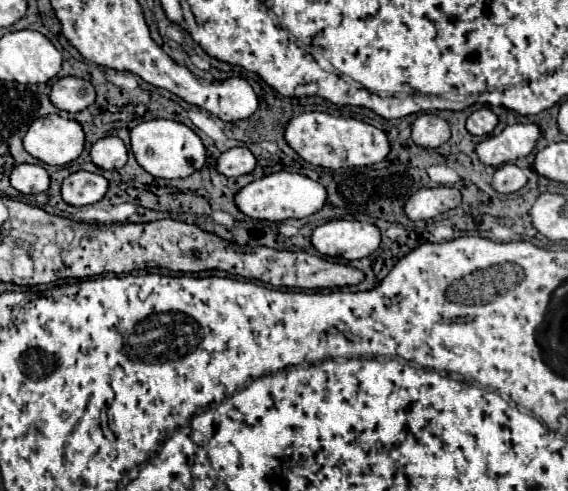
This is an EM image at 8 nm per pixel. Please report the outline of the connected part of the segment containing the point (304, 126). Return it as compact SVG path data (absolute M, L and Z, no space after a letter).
M304 112L294 116L286 126L286 140L306 162L330 170L346 166L370 166L382 162L390 152L388 138L382 130L354 118L330 116L326 112Z

